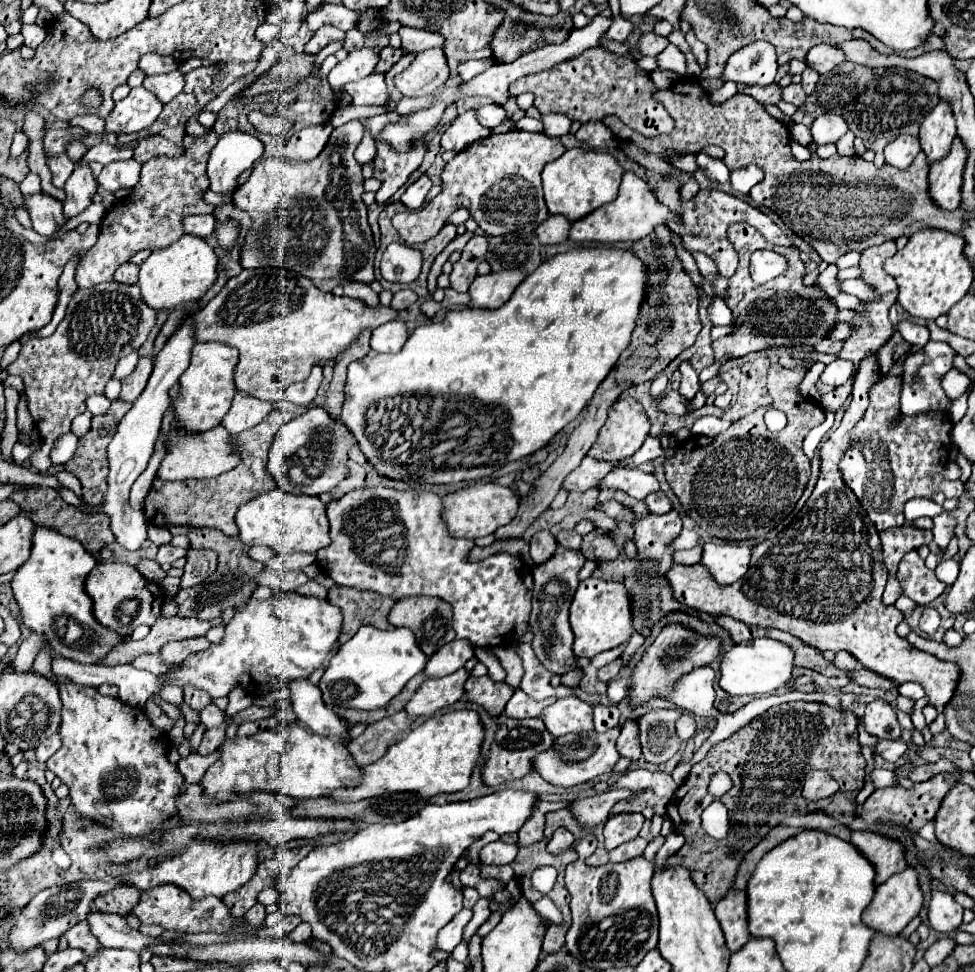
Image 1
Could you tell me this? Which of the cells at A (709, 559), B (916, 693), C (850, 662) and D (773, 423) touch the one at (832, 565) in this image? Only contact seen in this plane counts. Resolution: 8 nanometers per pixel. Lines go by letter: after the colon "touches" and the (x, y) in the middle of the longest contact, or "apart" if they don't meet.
A: touches (731, 583)
B: touches (918, 683)
C: touches (851, 654)
D: apart

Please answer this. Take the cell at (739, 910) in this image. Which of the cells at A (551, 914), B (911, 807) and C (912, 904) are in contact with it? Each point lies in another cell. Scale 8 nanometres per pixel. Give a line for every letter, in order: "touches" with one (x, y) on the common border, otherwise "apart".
A: apart
B: apart
C: apart

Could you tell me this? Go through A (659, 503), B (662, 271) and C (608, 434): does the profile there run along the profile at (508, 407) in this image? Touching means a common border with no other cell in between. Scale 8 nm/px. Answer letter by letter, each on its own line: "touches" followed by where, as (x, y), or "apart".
A: apart
B: touches (635, 325)
C: apart

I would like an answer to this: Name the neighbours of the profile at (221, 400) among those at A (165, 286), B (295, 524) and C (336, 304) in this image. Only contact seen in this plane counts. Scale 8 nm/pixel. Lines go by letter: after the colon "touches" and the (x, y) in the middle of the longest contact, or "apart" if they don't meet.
A: apart
B: apart
C: touches (231, 346)

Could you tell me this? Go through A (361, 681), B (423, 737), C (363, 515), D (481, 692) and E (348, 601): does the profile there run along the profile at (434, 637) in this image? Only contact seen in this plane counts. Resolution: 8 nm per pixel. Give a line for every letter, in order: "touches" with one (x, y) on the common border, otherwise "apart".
A: touches (415, 638)
B: apart
C: touches (439, 598)
D: apart
E: touches (389, 613)

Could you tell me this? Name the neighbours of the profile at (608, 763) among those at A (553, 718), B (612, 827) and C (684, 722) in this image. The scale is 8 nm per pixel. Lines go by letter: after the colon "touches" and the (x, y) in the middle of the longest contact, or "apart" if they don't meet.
A: touches (574, 732)
B: apart
C: apart

